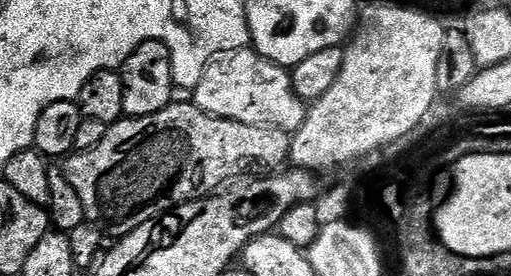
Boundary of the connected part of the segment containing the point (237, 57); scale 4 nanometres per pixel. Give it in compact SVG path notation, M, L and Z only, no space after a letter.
M252 47L215 55L203 71L203 79L199 79L197 88L192 90L191 101L212 117L252 125L270 125L284 129L290 135L303 127L307 112L306 102L295 95L290 70L269 61Z

